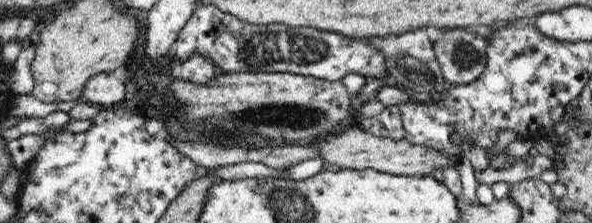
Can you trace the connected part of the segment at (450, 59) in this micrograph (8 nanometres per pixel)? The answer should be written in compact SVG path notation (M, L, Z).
M447 30L435 46L441 72L455 87L471 85L486 70L488 42L479 34L465 30Z

